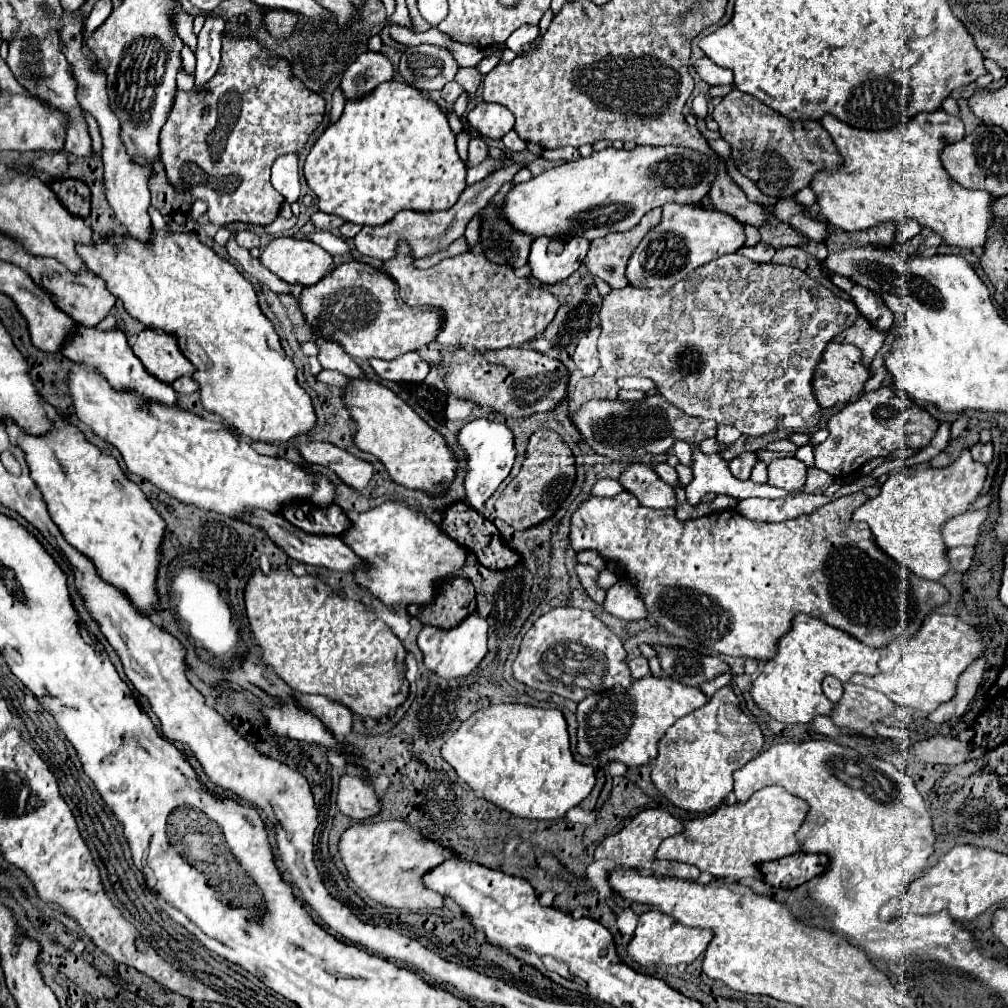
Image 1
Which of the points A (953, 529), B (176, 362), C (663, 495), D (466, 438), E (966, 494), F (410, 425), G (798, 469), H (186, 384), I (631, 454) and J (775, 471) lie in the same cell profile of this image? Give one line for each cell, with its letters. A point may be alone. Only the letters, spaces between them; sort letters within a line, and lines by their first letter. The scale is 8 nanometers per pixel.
A
B
C
D
E
F
G J
H
I

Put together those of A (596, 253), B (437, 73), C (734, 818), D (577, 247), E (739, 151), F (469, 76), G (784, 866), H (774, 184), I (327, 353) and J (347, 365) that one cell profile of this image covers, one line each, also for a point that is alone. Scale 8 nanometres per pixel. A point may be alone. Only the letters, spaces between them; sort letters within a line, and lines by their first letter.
A
B
C
D
E H
F
G
I J

